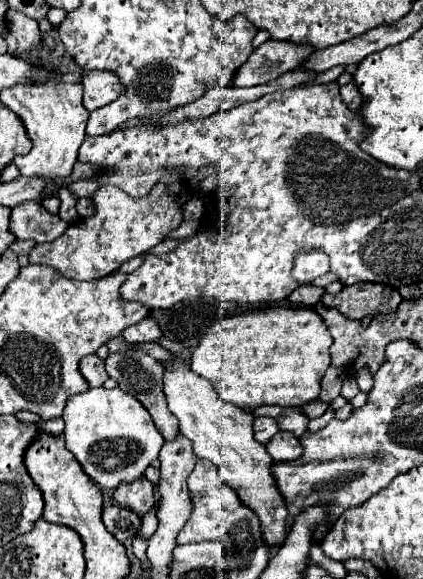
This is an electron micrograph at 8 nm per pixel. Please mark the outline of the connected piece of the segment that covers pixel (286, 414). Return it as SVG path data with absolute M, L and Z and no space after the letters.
M257 407L253 415L267 415L279 421L279 427L291 431L295 437L301 437L307 431L309 417L301 409L287 409L287 407Z

